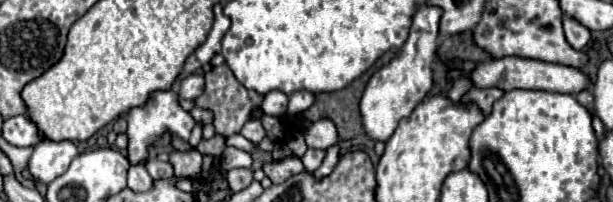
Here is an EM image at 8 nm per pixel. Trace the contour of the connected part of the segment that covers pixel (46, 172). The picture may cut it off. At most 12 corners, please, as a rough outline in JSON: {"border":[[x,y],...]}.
{"border":[[42,140],[30,174],[50,184],[78,156],[74,142]]}

